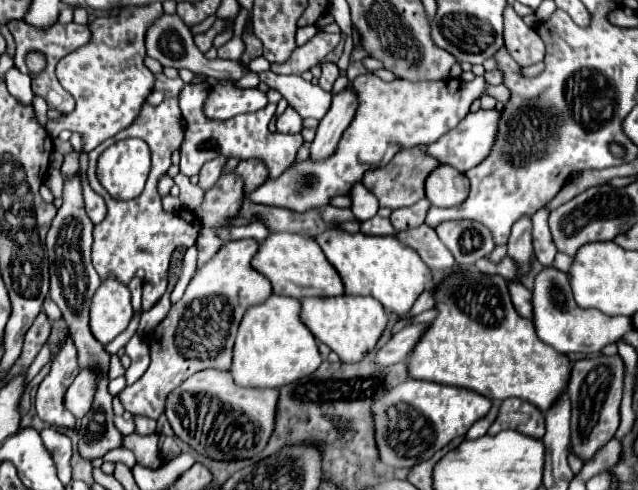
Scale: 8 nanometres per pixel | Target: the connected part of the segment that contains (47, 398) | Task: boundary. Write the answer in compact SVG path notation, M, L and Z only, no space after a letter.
M65 341L59 355L53 359L49 375L43 379L37 391L37 415L53 425L61 425L67 429L75 429L77 419L65 409L65 391L79 375L77 367L77 349L73 341Z

